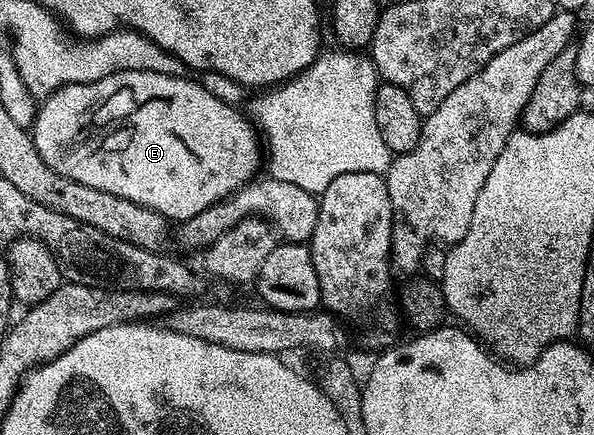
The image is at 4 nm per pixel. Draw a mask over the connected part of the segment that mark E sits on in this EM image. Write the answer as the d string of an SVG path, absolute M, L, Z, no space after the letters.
M122 71L109 77L101 77L96 83L74 83L57 89L38 104L35 112L35 124L29 128L31 140L35 143L37 153L49 169L56 171L69 181L77 181L81 185L89 185L89 189L101 189L101 193L113 193L117 197L125 197L137 205L145 205L157 213L161 213L169 221L178 221L197 217L201 209L209 209L217 200L232 195L238 187L244 187L261 171L261 135L254 122L246 114L242 115L236 104L226 103L217 97L202 82L183 79L182 74L166 75L165 73L149 73L148 71Z

